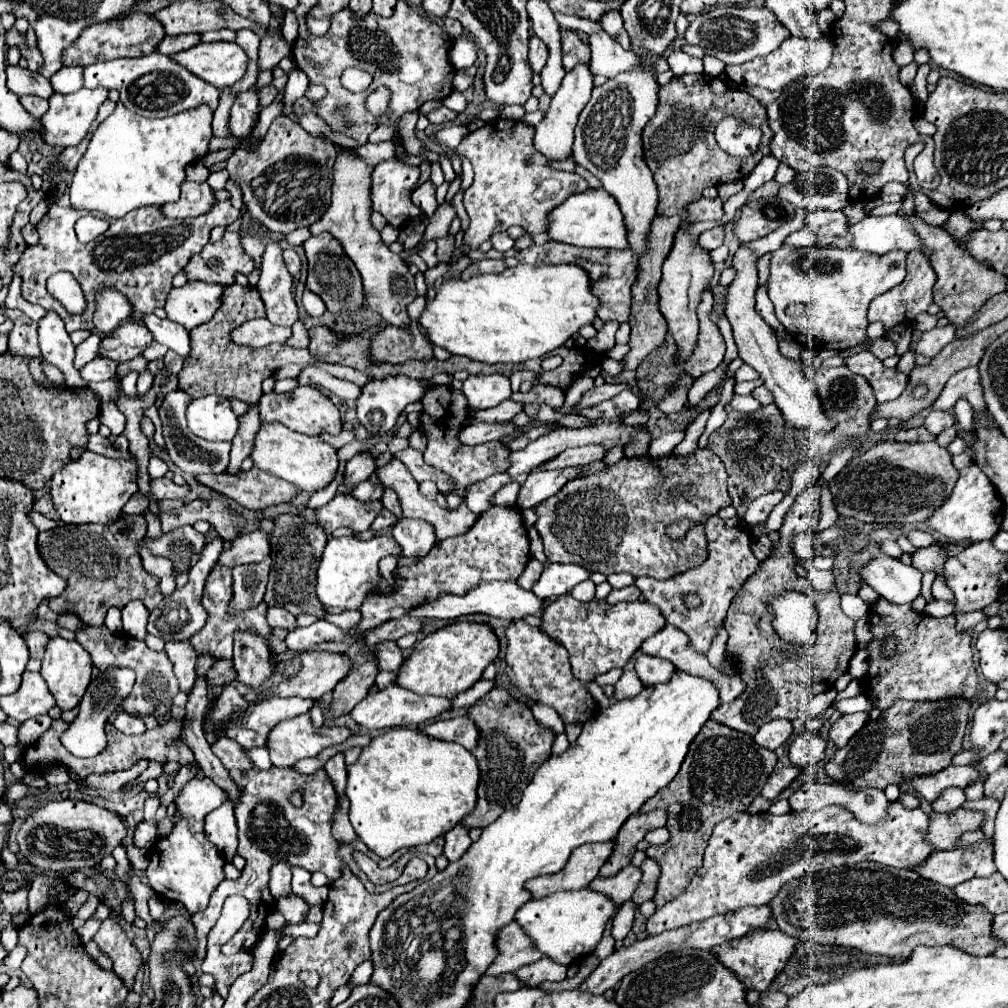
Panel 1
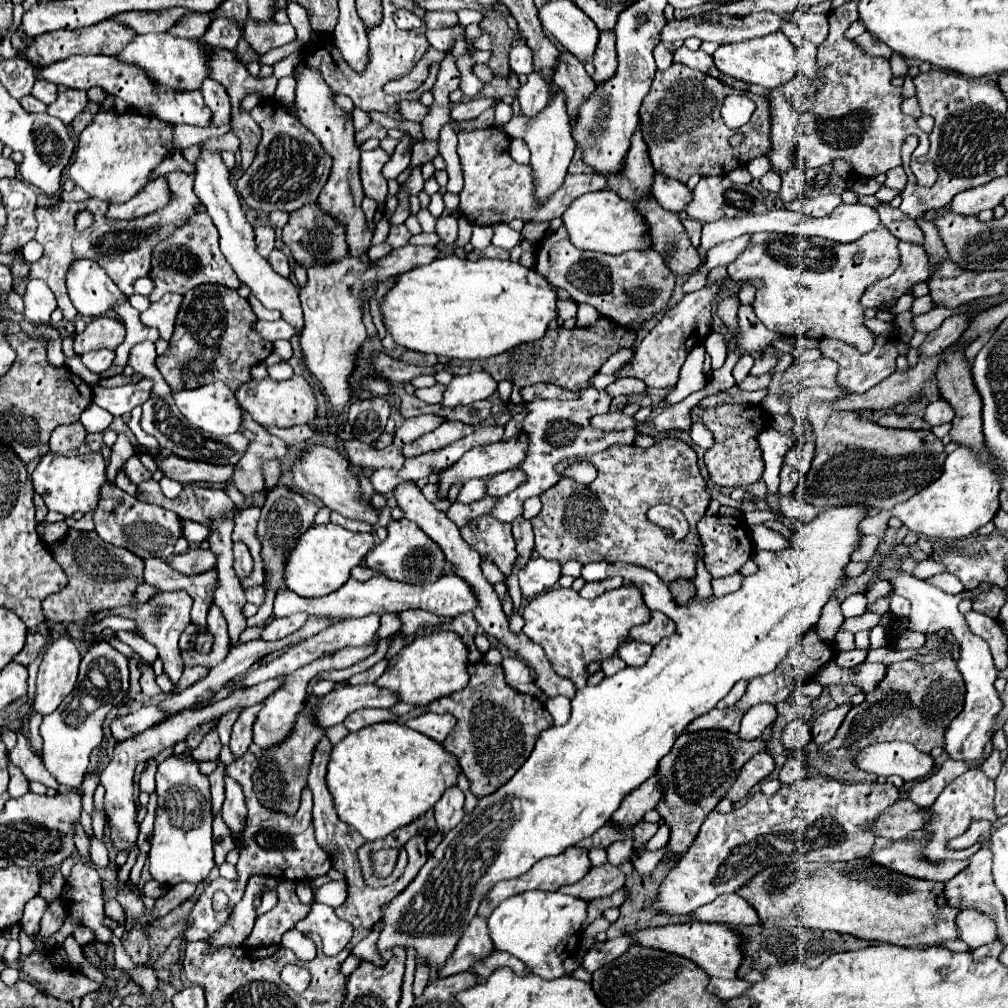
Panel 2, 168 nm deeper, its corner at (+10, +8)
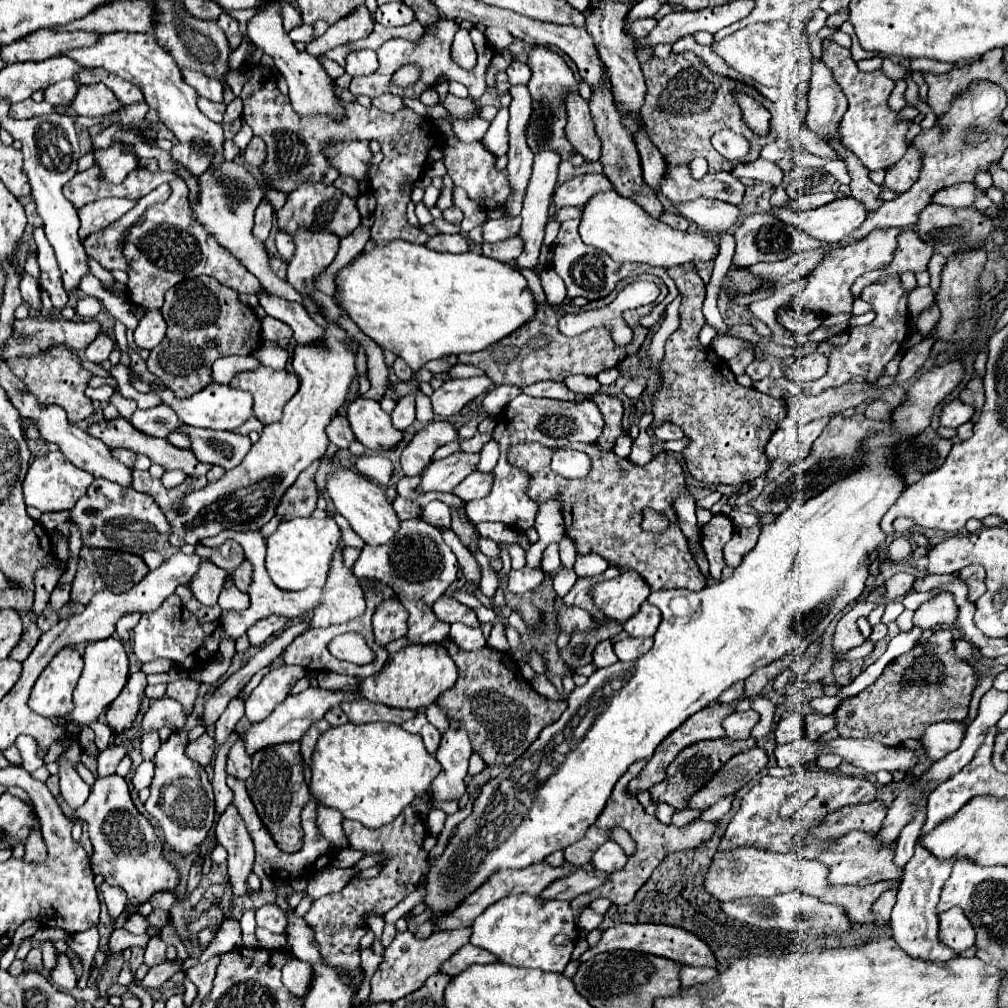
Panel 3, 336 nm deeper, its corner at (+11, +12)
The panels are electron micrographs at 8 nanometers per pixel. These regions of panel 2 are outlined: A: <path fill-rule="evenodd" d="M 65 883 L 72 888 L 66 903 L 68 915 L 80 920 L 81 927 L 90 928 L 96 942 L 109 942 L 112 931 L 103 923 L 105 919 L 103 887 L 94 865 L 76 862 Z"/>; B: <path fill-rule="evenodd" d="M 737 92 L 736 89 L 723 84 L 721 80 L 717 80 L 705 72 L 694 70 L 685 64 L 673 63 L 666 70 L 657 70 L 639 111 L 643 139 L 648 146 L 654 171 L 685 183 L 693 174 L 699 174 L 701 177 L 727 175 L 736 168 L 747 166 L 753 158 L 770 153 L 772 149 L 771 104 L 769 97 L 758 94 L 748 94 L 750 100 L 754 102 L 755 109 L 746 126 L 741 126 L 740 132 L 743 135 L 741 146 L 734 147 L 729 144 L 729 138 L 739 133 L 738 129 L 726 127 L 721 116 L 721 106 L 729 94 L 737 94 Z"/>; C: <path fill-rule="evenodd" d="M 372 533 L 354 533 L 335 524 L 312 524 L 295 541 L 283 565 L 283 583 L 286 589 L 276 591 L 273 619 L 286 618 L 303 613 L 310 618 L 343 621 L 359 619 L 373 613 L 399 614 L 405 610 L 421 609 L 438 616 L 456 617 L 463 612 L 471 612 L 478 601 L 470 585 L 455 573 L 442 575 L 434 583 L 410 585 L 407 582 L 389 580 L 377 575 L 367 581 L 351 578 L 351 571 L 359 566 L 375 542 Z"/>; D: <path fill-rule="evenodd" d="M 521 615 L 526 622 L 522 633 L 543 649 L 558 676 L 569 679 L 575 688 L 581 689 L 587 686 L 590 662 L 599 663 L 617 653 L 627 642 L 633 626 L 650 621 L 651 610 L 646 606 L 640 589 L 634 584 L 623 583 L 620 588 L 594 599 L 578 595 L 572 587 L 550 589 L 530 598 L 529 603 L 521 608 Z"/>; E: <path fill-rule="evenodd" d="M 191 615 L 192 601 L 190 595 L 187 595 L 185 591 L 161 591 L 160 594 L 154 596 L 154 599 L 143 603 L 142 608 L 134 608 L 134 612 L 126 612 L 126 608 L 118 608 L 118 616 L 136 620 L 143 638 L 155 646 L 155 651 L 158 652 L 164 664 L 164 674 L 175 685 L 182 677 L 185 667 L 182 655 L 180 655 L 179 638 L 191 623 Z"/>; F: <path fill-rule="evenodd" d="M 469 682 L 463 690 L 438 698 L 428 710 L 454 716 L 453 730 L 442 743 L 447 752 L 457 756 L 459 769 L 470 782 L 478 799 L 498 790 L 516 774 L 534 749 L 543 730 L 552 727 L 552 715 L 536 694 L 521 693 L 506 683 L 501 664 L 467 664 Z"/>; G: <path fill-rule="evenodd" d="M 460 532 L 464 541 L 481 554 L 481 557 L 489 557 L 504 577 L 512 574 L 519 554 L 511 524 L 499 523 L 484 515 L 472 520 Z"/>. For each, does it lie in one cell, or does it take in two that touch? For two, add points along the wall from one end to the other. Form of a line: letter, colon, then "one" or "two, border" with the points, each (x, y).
A: one
B: one
C: two, border (350, 576), (339, 587), (324, 595), (305, 596), (286, 589)
D: one
E: one
F: one
G: one

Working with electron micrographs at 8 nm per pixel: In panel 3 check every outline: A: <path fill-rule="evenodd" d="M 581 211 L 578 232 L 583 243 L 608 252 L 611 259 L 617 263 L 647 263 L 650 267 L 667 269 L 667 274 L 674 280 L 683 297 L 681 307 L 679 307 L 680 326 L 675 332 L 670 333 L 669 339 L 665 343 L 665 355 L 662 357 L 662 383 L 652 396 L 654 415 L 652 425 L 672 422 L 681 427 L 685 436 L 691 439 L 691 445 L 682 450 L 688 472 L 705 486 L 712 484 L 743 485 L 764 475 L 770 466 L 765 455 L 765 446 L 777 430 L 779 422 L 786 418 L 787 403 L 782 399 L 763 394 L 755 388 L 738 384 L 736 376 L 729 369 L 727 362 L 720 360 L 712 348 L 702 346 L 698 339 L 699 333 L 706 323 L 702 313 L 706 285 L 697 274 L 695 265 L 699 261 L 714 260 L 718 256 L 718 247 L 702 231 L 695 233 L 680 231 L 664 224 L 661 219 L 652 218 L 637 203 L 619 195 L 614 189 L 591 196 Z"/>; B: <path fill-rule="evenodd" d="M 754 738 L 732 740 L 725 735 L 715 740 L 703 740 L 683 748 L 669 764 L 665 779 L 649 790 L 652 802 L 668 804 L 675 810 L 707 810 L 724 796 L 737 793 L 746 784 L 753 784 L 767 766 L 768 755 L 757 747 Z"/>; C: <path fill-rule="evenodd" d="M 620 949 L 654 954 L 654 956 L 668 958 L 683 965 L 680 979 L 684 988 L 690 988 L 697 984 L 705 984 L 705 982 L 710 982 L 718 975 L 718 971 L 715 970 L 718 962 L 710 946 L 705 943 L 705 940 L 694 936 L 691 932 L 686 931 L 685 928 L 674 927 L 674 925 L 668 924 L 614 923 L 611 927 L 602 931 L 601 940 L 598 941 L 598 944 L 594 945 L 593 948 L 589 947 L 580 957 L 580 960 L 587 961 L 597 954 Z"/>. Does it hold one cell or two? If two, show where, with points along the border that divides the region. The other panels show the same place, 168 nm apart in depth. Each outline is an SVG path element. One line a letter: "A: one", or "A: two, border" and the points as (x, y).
A: two, border (695, 264), (685, 262), (667, 269)
B: two, border (756, 747), (737, 753), (729, 759), (688, 800), (687, 805), (689, 808)
C: two, border (683, 965), (699, 966), (715, 968)

